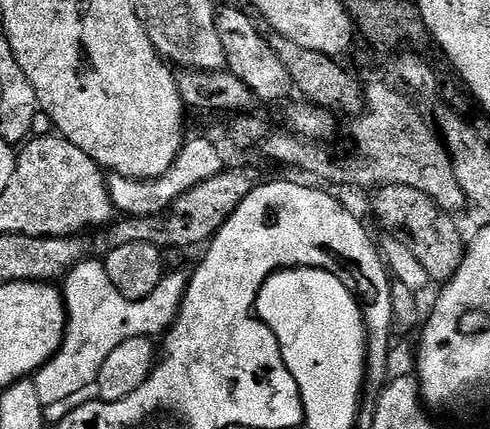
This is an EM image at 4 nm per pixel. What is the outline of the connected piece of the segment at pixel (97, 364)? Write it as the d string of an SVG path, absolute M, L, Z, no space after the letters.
M92 260L78 262L62 281L64 305L68 308L68 331L64 335L60 350L31 378L34 388L38 390L38 400L45 407L60 405L63 401L78 396L83 389L91 390L98 379L98 371L102 371L102 363L110 355L110 351L114 351L114 347L119 347L121 343L126 343L126 339L135 337L156 339L167 333L168 328L176 322L176 316L182 307L182 299L188 290L190 277L187 272L168 271L158 283L158 287L154 287L150 296L141 301L131 301L126 299L126 295L122 295L122 291L118 291L118 287L114 287L114 283L110 283L110 275L106 275L103 260Z

